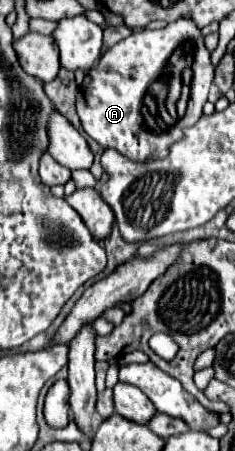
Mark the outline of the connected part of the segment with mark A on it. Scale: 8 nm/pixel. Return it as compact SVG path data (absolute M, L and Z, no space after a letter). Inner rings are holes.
M179 18L161 30L143 30L139 34L131 34L109 48L101 56L95 70L85 74L85 80L77 92L77 112L83 130L103 148L115 148L123 156L143 162L149 156L165 156L169 146L181 140L183 130L201 118L211 82L211 54L205 50L201 30L195 26L195 22ZM181 46L191 46L193 52L191 96L183 116L179 116L175 110L177 96L171 98L169 88L163 88L163 70L171 54Z

